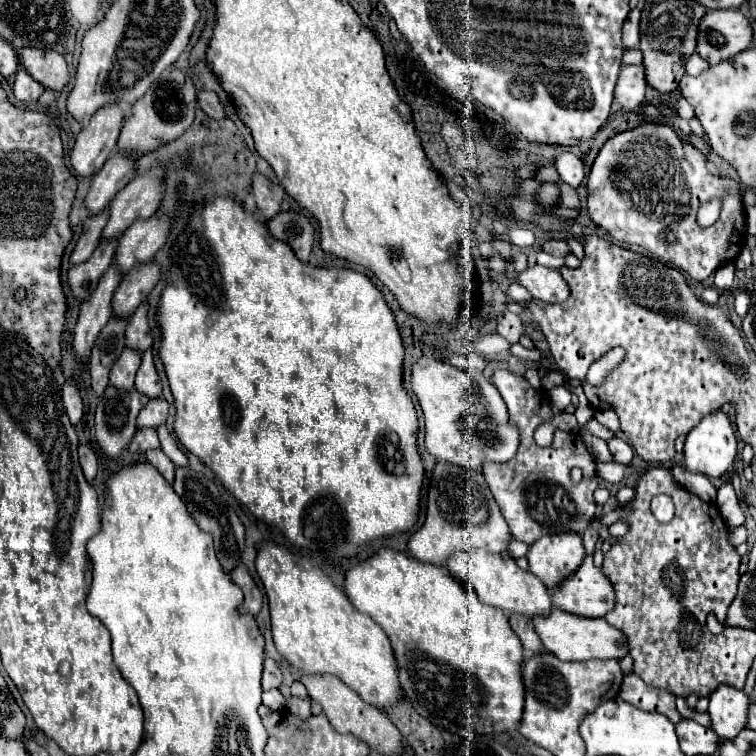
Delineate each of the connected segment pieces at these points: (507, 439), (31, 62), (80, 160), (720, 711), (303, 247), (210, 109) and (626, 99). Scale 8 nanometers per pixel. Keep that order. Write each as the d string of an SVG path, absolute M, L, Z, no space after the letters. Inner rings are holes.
M420 357L412 367L412 391L424 413L426 449L436 459L478 471L486 461L502 463L516 455L518 431L508 423L508 411L498 389L486 379L472 383L466 371L438 359Z
M22 49L20 65L44 87L52 91L60 91L68 81L68 65L66 59L56 51L42 49Z
M106 105L96 113L76 137L70 153L72 169L78 177L94 177L106 159L114 153L122 129L122 111L118 105Z
M720 685L710 695L708 713L712 717L712 729L720 739L732 739L746 727L748 695L744 691Z
M280 211L276 217L270 219L268 229L276 239L286 241L300 257L300 261L308 261L314 245L314 227L304 213Z
M198 91L198 107L212 119L224 119L224 107L218 101L218 95L212 91Z
M624 65L620 69L620 75L616 81L614 101L626 111L634 111L642 105L644 93L646 93L644 67L642 65Z

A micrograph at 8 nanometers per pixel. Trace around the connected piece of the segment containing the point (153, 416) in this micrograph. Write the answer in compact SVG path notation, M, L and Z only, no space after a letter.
M158 397L158 399L150 399L148 405L140 411L138 415L138 429L156 429L158 425L164 425L166 423L166 417L168 417L168 403Z

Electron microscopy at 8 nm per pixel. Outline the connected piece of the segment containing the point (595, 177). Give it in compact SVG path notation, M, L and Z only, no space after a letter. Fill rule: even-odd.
M648 123L608 139L590 169L586 189L588 189L588 215L600 229L604 229L616 241L642 247L658 261L682 271L686 277L694 281L706 281L724 263L734 261L734 253L730 251L732 243L738 241L738 253L744 247L746 215L744 215L744 205L740 201L738 185L730 177L712 175L706 167L704 153L696 149L692 143L682 141L670 125ZM634 169L646 173L636 181ZM714 197L720 199L722 203L720 217L714 225L700 227L696 221L696 213L702 203L712 201Z

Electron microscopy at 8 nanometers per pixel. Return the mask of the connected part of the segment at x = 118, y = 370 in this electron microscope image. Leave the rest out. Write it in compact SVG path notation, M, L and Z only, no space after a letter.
M124 349L120 359L112 365L112 371L110 371L110 383L118 389L118 391L124 391L124 393L130 393L134 389L134 375L136 375L136 369L140 365L140 353L132 351L132 349Z

